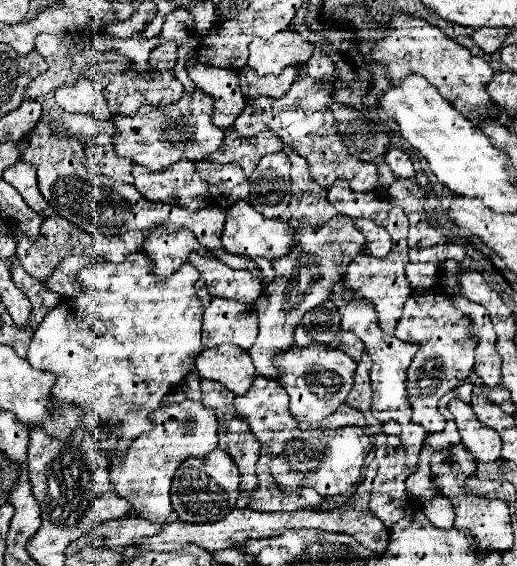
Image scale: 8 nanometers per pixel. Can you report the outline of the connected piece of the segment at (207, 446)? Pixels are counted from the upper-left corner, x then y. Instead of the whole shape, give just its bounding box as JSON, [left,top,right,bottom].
[99,400,217,522]

